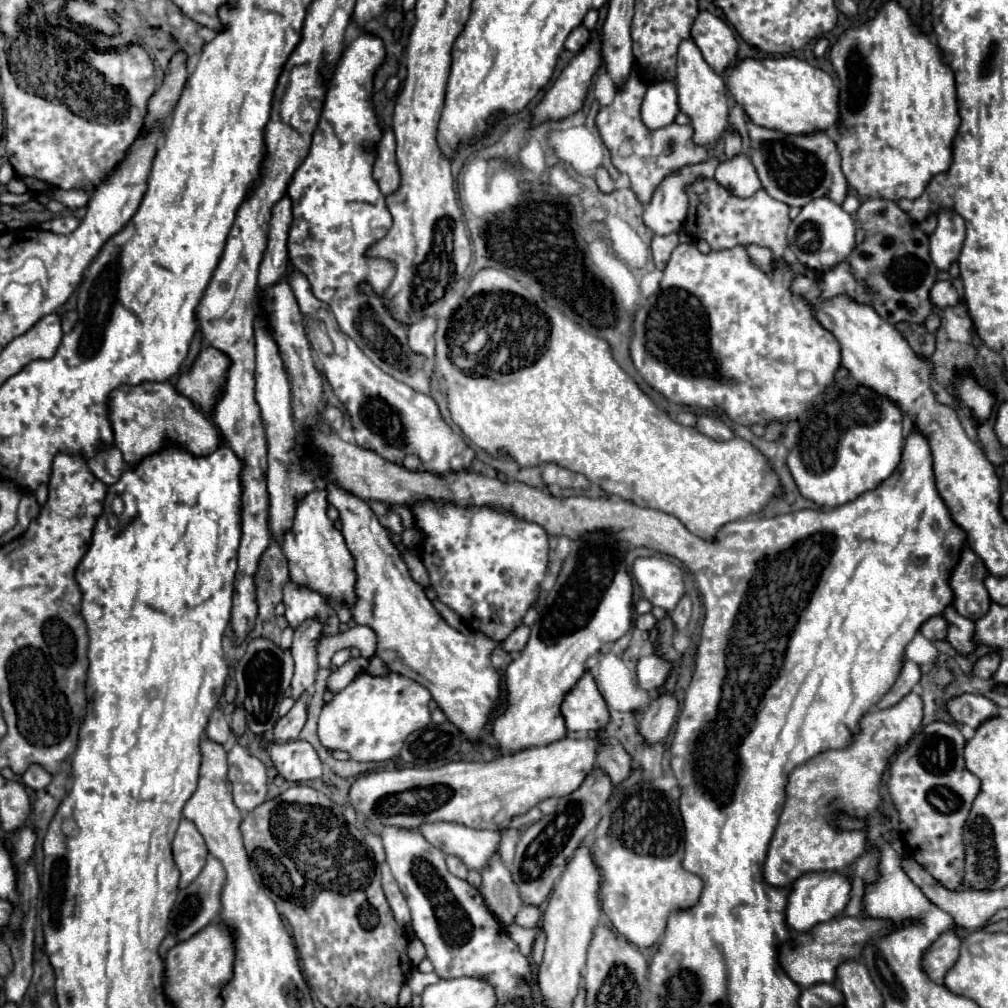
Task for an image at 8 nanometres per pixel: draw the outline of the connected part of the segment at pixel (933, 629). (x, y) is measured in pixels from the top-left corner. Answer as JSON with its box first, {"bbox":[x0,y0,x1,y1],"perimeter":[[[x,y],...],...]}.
{"bbox":[920,615,946,641],"perimeter":[[[936,615],[932,619],[928,619],[922,627],[920,627],[920,635],[924,635],[930,641],[936,639],[946,639],[946,621],[942,615]]]}

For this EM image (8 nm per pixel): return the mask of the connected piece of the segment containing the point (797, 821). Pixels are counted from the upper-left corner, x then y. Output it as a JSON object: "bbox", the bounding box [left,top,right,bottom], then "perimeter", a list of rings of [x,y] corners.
{"bbox":[762,693,922,889],"perimeter":[[[908,693],[894,707],[868,711],[860,719],[858,731],[852,733],[848,747],[822,751],[788,775],[784,809],[762,865],[762,877],[768,885],[786,889],[804,873],[840,871],[866,853],[866,833],[838,831],[832,825],[832,815],[844,811],[852,817],[870,819],[872,811],[880,807],[878,783],[888,759],[900,745],[910,741],[920,723],[922,699],[916,693]]]}

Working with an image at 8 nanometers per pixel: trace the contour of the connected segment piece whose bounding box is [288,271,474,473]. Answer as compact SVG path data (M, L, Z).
M292 271L288 283L302 311L304 325L308 321L308 339L312 343L312 351L316 351L322 373L350 413L356 443L412 471L448 473L468 469L470 461L474 459L474 451L458 433L454 433L444 423L434 399L420 391L414 391L406 383L392 379L392 375L376 367L356 347L356 343L340 331L332 309L328 307L328 303L322 303L312 295L312 287L308 279L300 275L300 271Z

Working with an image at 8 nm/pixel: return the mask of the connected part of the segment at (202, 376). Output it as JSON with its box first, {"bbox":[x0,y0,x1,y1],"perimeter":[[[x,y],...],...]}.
{"bbox":[176,347,228,419],"perimeter":[[[204,347],[194,359],[192,367],[184,371],[176,381],[176,391],[190,399],[208,419],[212,417],[212,407],[216,407],[216,399],[220,399],[220,391],[224,391],[224,375],[228,375],[228,355],[222,351],[212,351],[212,347]]]}

